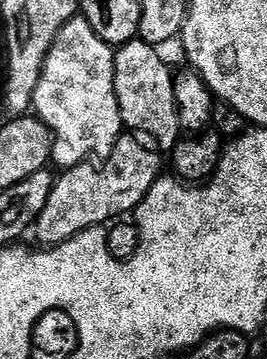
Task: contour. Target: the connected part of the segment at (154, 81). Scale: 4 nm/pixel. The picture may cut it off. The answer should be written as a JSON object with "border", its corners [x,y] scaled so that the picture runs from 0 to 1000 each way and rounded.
{"border":[[[498,111],[446,131],[427,178],[427,245],[468,354],[543,387],[573,384],[554,390],[603,421],[637,423],[682,384],[682,354],[652,279],[652,195],[614,175],[599,148],[588,131],[536,111]]]}

